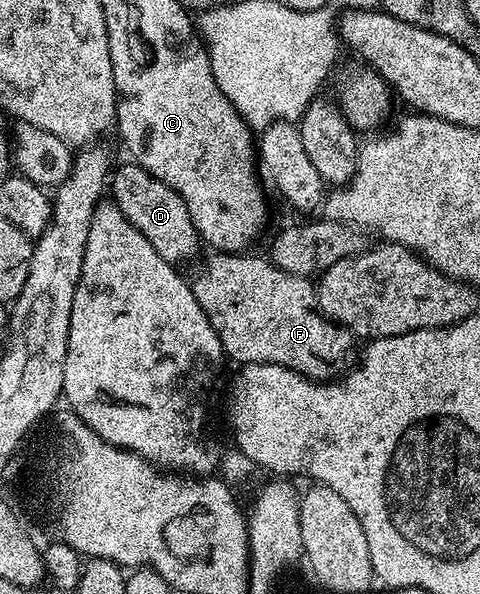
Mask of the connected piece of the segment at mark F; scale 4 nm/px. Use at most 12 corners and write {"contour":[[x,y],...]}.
{"contour":[[266,256],[212,257],[190,278],[240,366],[342,378],[357,338],[308,278]]}

